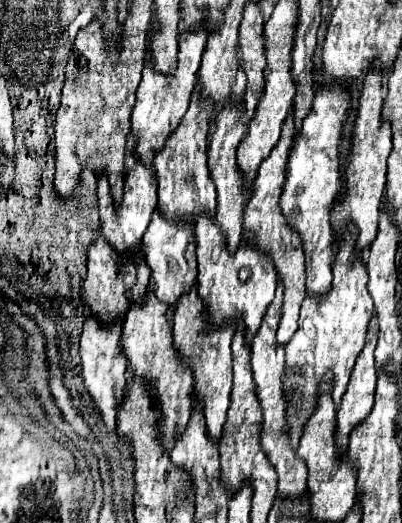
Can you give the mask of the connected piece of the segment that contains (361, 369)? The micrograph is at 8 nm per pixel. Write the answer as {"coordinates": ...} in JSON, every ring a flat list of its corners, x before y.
{"coordinates":[[376,315,368,323,366,333,366,345,362,353,356,359,350,385,346,389,346,395,342,397,342,405,338,409,338,429,336,429,336,443,340,449,348,445,350,431,354,425,362,423,372,405,374,405,374,393,376,393,376,367,374,367,374,349,378,339,378,319]]}

